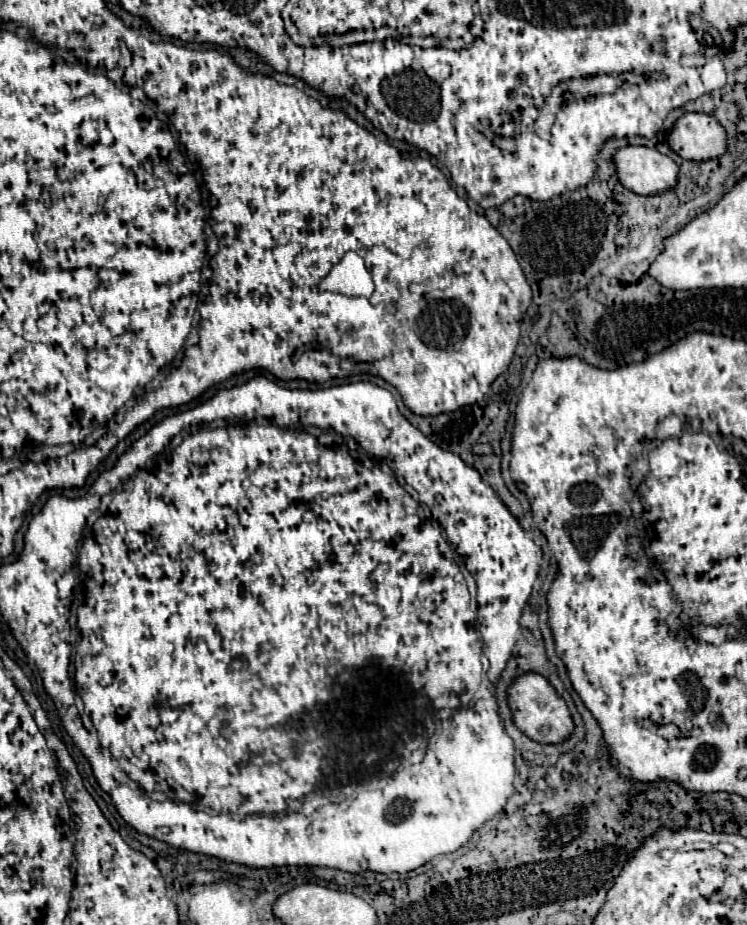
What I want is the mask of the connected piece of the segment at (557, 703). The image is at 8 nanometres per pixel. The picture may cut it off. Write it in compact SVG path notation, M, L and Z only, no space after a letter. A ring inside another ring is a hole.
M523 673L515 677L515 681L509 685L507 701L517 729L537 743L561 743L573 731L573 719L569 715L565 701L539 673Z

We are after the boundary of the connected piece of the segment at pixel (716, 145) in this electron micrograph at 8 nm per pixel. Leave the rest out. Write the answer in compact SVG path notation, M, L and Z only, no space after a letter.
M685 113L673 123L667 143L683 159L715 159L725 153L725 129L711 115Z

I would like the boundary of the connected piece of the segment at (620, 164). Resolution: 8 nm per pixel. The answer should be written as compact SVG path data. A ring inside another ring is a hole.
M627 145L615 151L613 163L619 183L639 195L663 193L677 181L677 165L657 149Z

